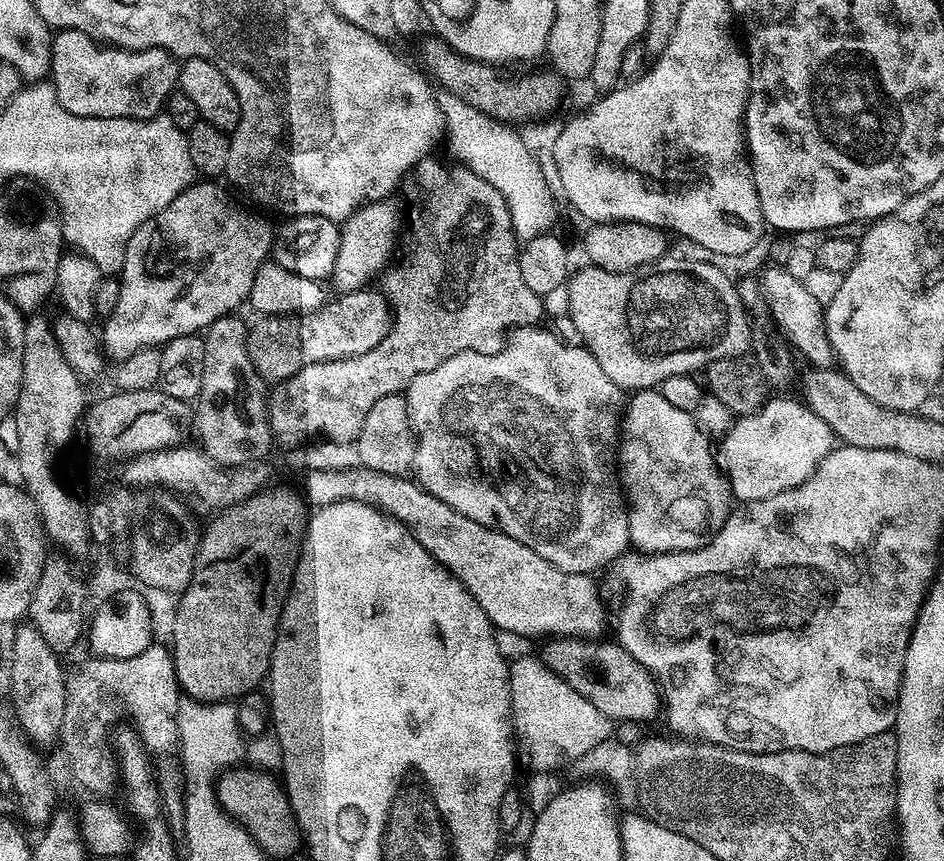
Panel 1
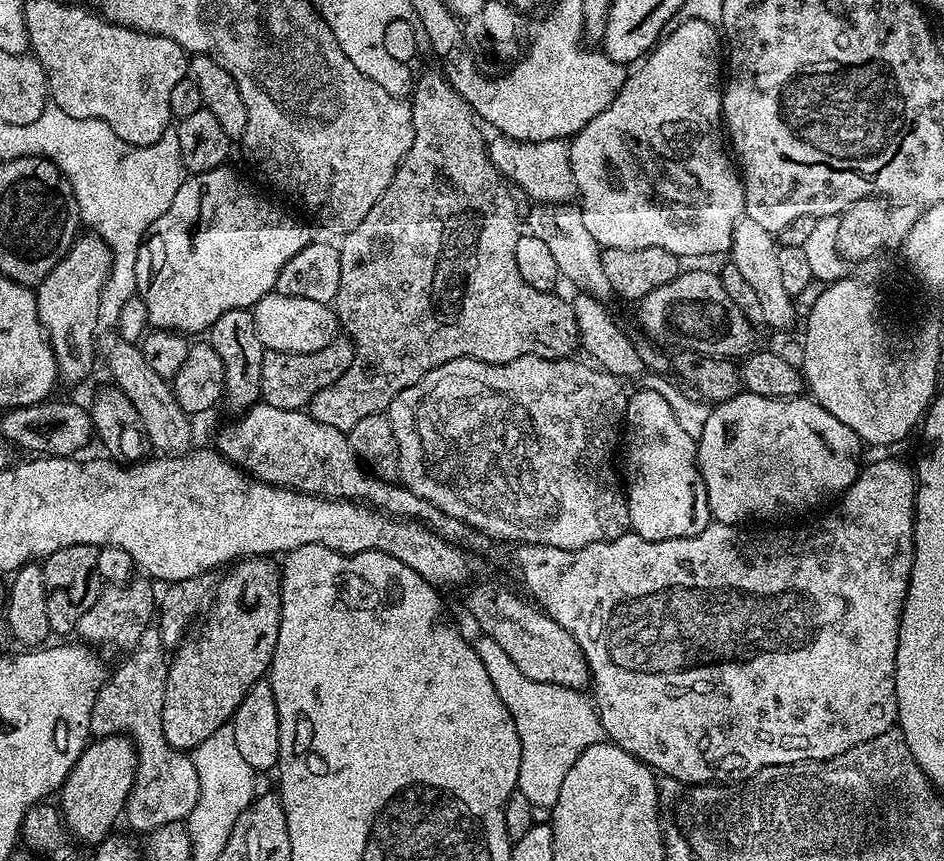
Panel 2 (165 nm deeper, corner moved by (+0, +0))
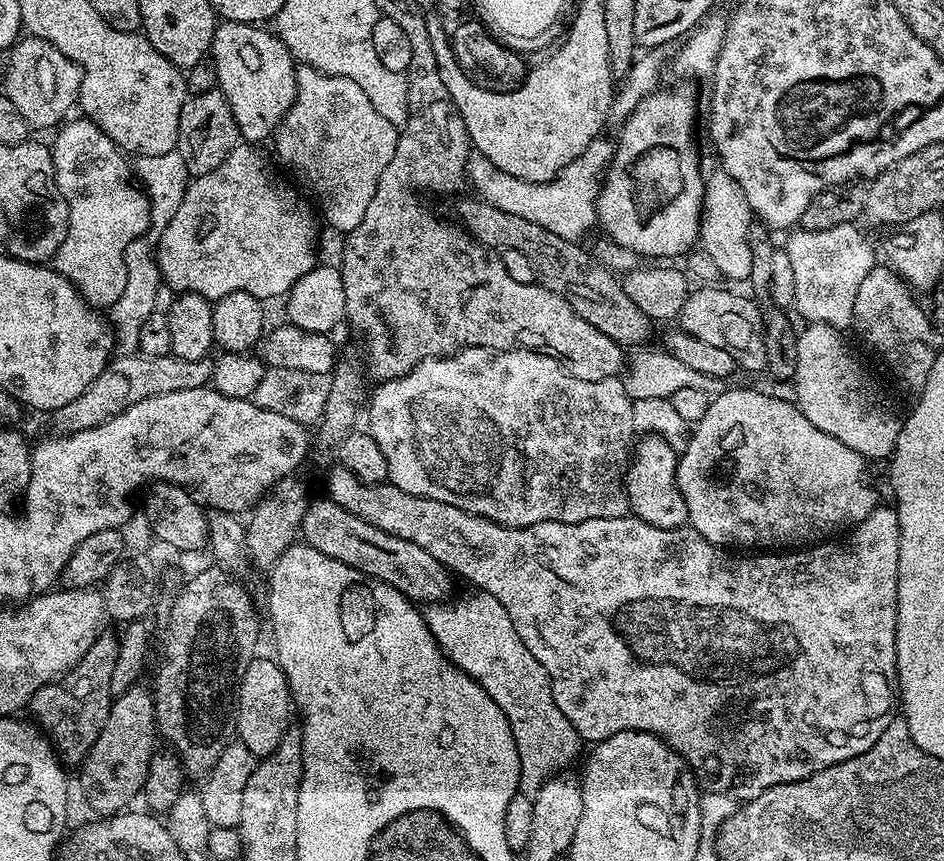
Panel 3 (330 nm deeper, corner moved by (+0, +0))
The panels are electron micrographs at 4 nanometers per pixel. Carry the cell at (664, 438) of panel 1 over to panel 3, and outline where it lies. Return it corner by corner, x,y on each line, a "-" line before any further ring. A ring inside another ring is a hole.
644,434
635,441
627,472
624,474
624,489
628,495
631,515
642,522
659,528
682,528
688,524
686,502
676,485
676,462
678,454
655,434

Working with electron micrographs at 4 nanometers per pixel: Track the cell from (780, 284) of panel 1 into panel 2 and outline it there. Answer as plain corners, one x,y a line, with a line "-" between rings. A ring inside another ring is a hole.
741,218
734,226
730,260
734,266
738,266
739,273
746,278
747,284
751,285
751,289
759,297
759,304
762,305
765,319
764,324
772,328
788,328
796,318
798,319
797,301
782,284
778,266
779,253
777,237
773,233
762,230
762,226
758,226
758,222

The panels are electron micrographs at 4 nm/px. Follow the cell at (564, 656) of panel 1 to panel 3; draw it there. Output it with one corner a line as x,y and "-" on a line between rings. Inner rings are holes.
321,498
309,503
300,527
300,536
303,543
326,554
326,558
338,558
338,562
346,562
346,566
354,566
354,570
394,586
394,590
413,602
431,606
453,595
453,573
442,566
438,558
426,554
422,546
406,542
406,538
394,538
394,534
386,534
386,530
378,530
378,526
370,526
370,522
362,522
362,518
350,514
350,510
342,510
342,506
333,500

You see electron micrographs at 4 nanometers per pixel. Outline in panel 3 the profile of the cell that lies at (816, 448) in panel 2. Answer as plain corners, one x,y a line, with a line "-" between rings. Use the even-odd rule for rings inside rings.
732,388
721,396
713,395
709,402
709,409
706,410
700,421
694,424
690,435
684,445
684,451
679,453
676,462
676,485
680,488
682,498
686,502
688,511
688,524
702,538
706,538
712,544
721,546
732,546
737,544
740,550
788,550
793,546
808,546
813,542
824,542
835,528
844,527
844,530
851,529
868,517
878,506
876,492
868,481
869,461
859,456
850,446
838,442
838,438
830,438
823,430
818,430
806,414
796,407
791,399
783,400
780,396
771,396
768,392
759,392
756,388

